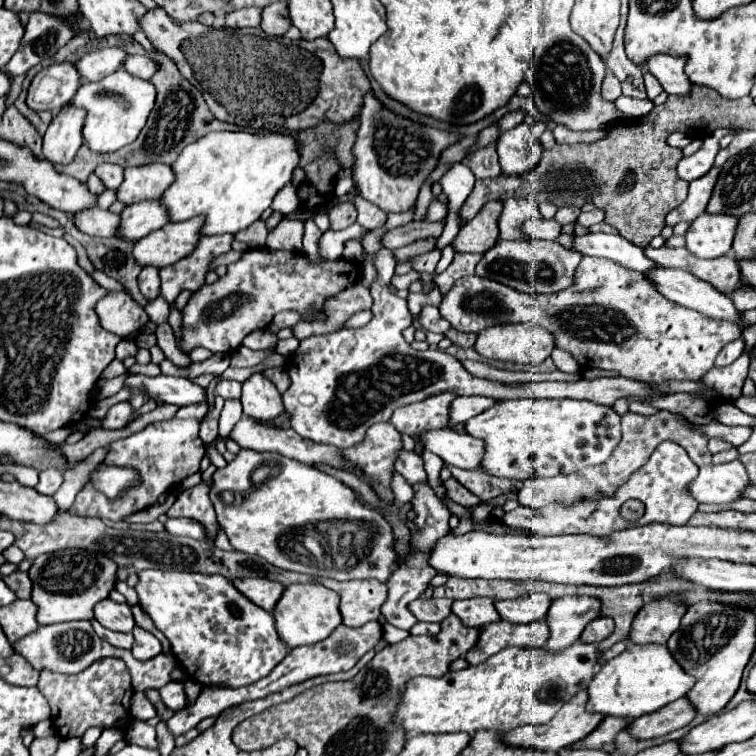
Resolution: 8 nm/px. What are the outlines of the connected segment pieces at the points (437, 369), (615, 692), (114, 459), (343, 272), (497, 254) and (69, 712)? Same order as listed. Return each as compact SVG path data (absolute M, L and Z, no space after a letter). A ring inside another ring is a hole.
M380 248L372 258L376 266L376 280L370 286L374 298L374 318L362 328L342 328L332 334L310 336L300 342L294 354L288 358L290 388L282 394L286 412L290 412L290 426L300 436L318 442L332 444L336 448L350 448L358 444L366 430L376 422L388 422L392 412L400 406L426 400L438 392L454 392L458 396L490 396L494 400L504 398L574 398L594 400L598 404L612 406L618 398L628 402L650 402L662 396L654 390L654 384L636 382L628 378L598 378L578 382L532 382L526 386L508 386L492 380L474 378L464 370L460 360L446 352L426 350L416 352L404 338L402 330L412 324L404 298L390 292L390 278L394 276L394 254L388 248Z
M630 644L620 656L608 660L588 686L586 710L604 716L638 718L682 698L694 686L694 678L682 670L666 646L634 646Z
M198 420L154 422L154 424L148 424L144 430L130 434L128 438L122 438L122 440L108 444L108 452L106 452L106 458L102 464L138 470L140 484L126 490L122 496L118 496L118 500L106 500L106 496L102 496L92 486L92 482L86 482L86 486L78 492L76 502L72 504L72 508L68 512L80 514L80 516L122 520L128 514L140 512L140 510L156 504L156 500L164 492L168 492L170 488L180 484L184 478L188 478L190 474L196 474L200 470L200 462L202 462L206 450L204 450L200 436L198 436L198 424L200 424Z
M268 248L248 250L242 258L228 266L228 274L220 278L216 284L204 284L198 292L192 294L188 304L182 310L182 336L180 336L180 350L190 354L194 348L208 348L212 354L226 354L236 350L242 344L242 338L258 328L266 328L274 314L282 310L296 310L304 316L304 320L324 320L324 300L358 280L358 266L346 260L322 260L320 264L308 264L304 254L276 250L270 252ZM312 310L320 310L318 316L312 316Z
M500 240L490 248L476 266L476 274L496 280L518 292L560 292L574 282L574 272L580 264L580 254L566 250L554 240Z
M102 658L74 676L40 672L38 690L46 696L52 708L54 728L56 732L62 730L62 738L80 738L90 726L98 726L102 730L116 728L122 732L126 732L130 726L132 684L126 664L118 658Z

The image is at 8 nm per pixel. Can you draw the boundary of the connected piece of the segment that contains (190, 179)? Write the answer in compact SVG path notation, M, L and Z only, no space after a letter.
M210 132L198 138L194 144L188 144L178 160L172 164L176 176L174 184L166 188L160 196L160 204L166 208L170 222L190 220L194 216L204 216L200 236L216 234L236 234L248 228L260 218L260 214L272 204L278 190L282 190L292 180L292 170L298 166L298 140L288 134L266 134L256 136L248 132Z

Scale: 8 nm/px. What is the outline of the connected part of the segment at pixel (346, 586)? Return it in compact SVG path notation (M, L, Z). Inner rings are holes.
M318 578L318 582L340 594L340 614L346 626L358 628L380 618L380 606L388 596L386 584L378 580L336 582L330 578Z

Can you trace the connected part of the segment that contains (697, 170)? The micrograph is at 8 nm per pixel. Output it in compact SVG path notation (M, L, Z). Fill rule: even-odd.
M716 130L712 136L708 136L704 140L702 148L696 154L692 154L688 158L682 158L678 162L678 176L682 180L686 180L686 182L702 178L712 168L712 164L714 164L714 158L718 154L718 142L720 142L720 138L724 134L728 134L728 132L734 132L734 130Z

